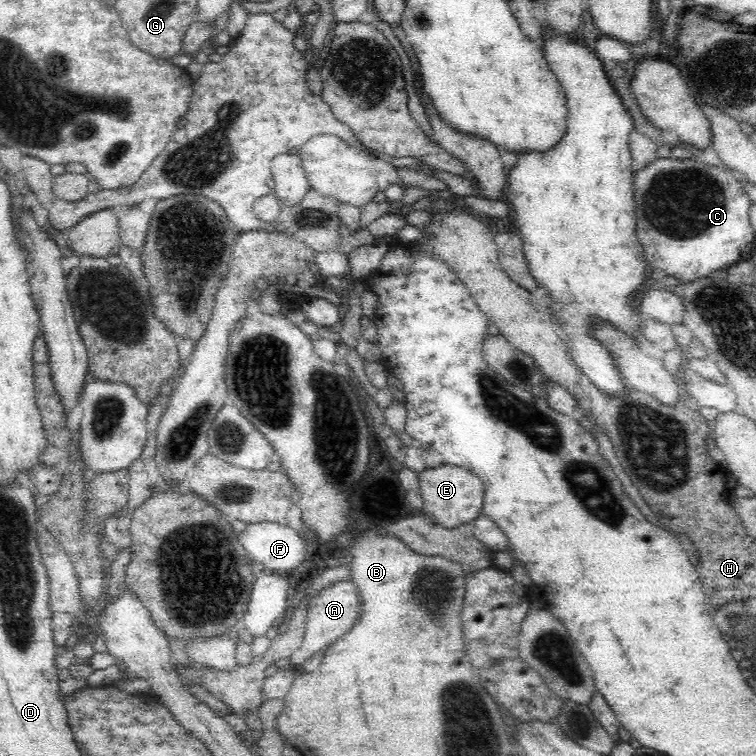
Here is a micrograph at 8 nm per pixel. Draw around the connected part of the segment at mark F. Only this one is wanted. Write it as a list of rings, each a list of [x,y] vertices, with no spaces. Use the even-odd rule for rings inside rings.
[[[249,524],[238,539],[258,568],[269,572],[287,574],[302,564],[306,554],[306,544],[287,524]]]

